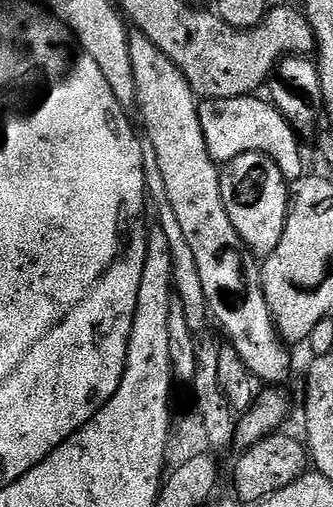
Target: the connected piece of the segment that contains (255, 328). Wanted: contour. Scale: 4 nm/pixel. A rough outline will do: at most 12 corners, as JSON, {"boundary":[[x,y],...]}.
{"boundary":[[133,31],[135,107],[211,319],[257,381],[292,368],[186,74]]}

